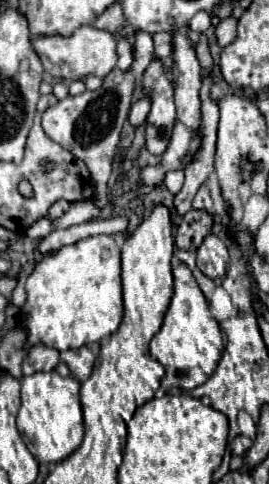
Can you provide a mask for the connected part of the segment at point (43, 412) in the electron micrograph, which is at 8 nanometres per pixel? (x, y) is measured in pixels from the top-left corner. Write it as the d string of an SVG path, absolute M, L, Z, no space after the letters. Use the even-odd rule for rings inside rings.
M55 371L23 377L23 403L17 413L17 429L40 464L59 463L83 441L83 413L79 403L81 383L75 377L61 377Z

